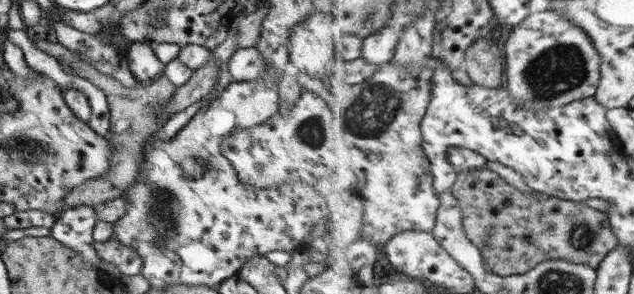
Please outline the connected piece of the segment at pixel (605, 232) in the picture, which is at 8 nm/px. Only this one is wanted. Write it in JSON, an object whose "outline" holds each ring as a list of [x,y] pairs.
{"outline":[[[488,168],[473,169],[472,171],[458,173],[456,183],[452,185],[450,192],[459,199],[463,208],[463,223],[465,230],[467,231],[467,236],[482,249],[481,253],[483,254],[484,270],[494,272],[494,274],[500,275],[501,277],[524,275],[526,272],[529,272],[531,268],[548,260],[568,260],[571,262],[578,262],[579,264],[588,264],[589,266],[593,266],[594,269],[598,269],[602,260],[618,246],[618,239],[613,232],[614,229],[612,228],[608,214],[602,210],[594,209],[593,206],[588,206],[584,202],[564,200],[559,197],[548,195],[547,193],[538,191],[526,193],[524,190],[516,188],[513,183],[509,183],[509,180],[504,179],[497,171],[495,172]]]}

